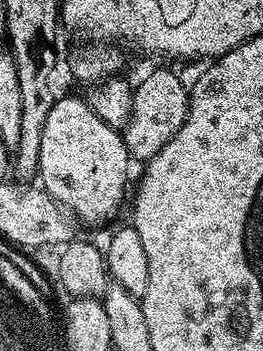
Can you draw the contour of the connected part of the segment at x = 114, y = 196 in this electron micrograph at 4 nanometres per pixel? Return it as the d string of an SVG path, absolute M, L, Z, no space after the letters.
M62 96L56 104L52 104L52 112L48 112L48 120L44 123L44 137L40 140L38 178L42 189L50 193L64 208L68 208L79 223L88 222L92 226L98 226L117 212L118 205L126 194L126 177L130 174L130 166L132 167L132 159L121 133L104 124L104 120L100 120L96 112L92 112L85 97Z

